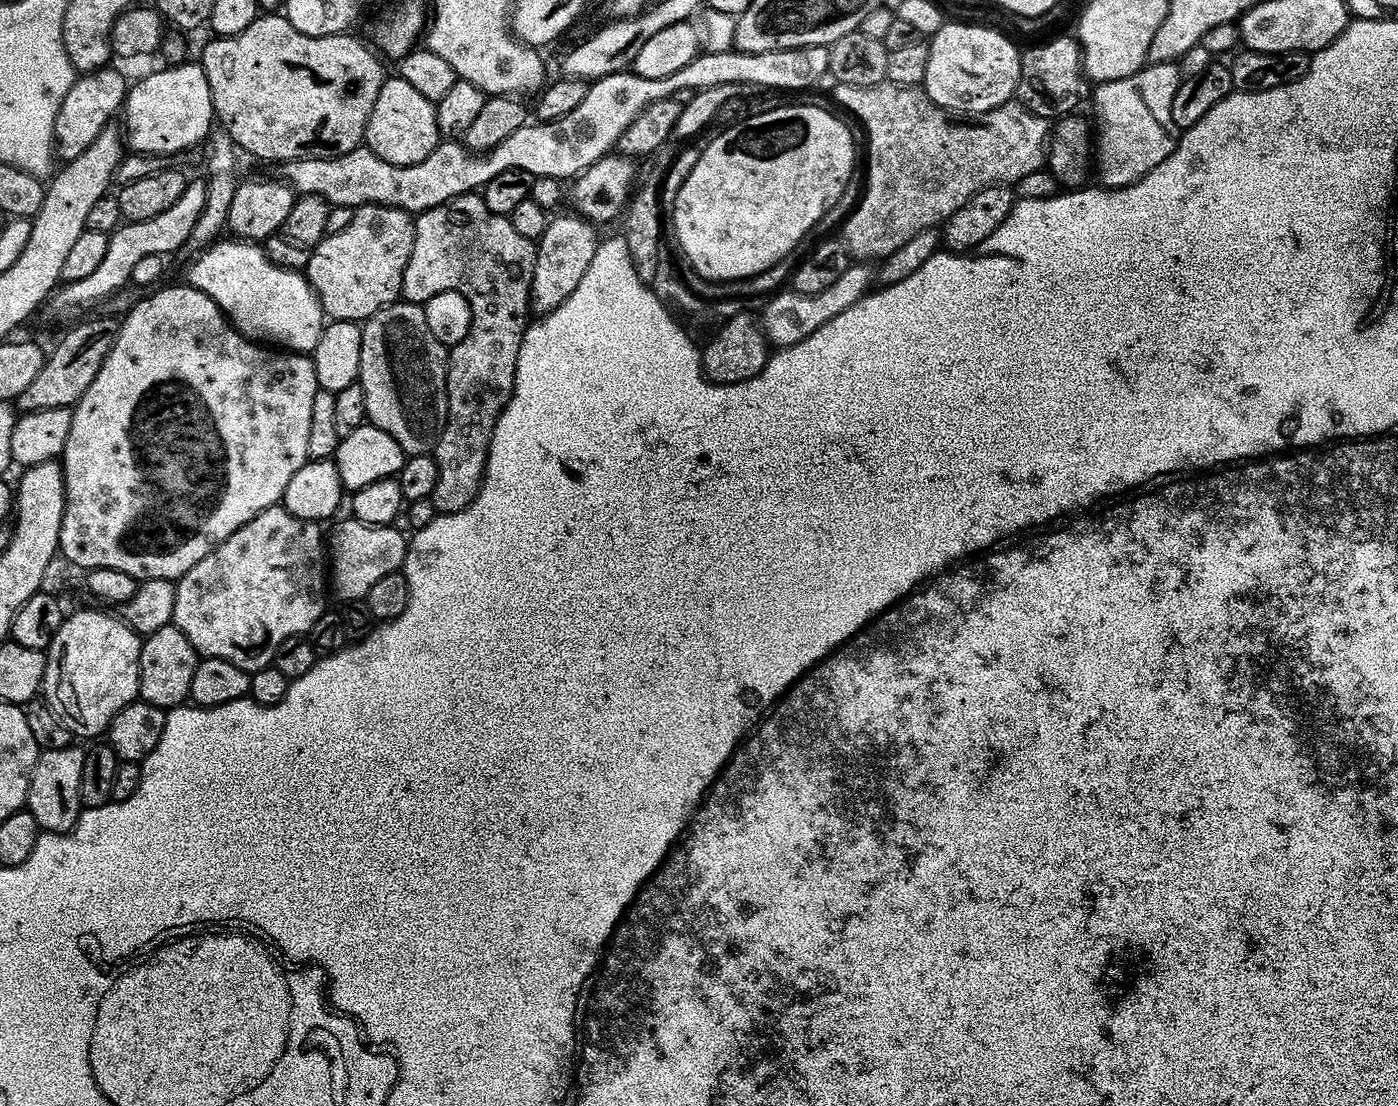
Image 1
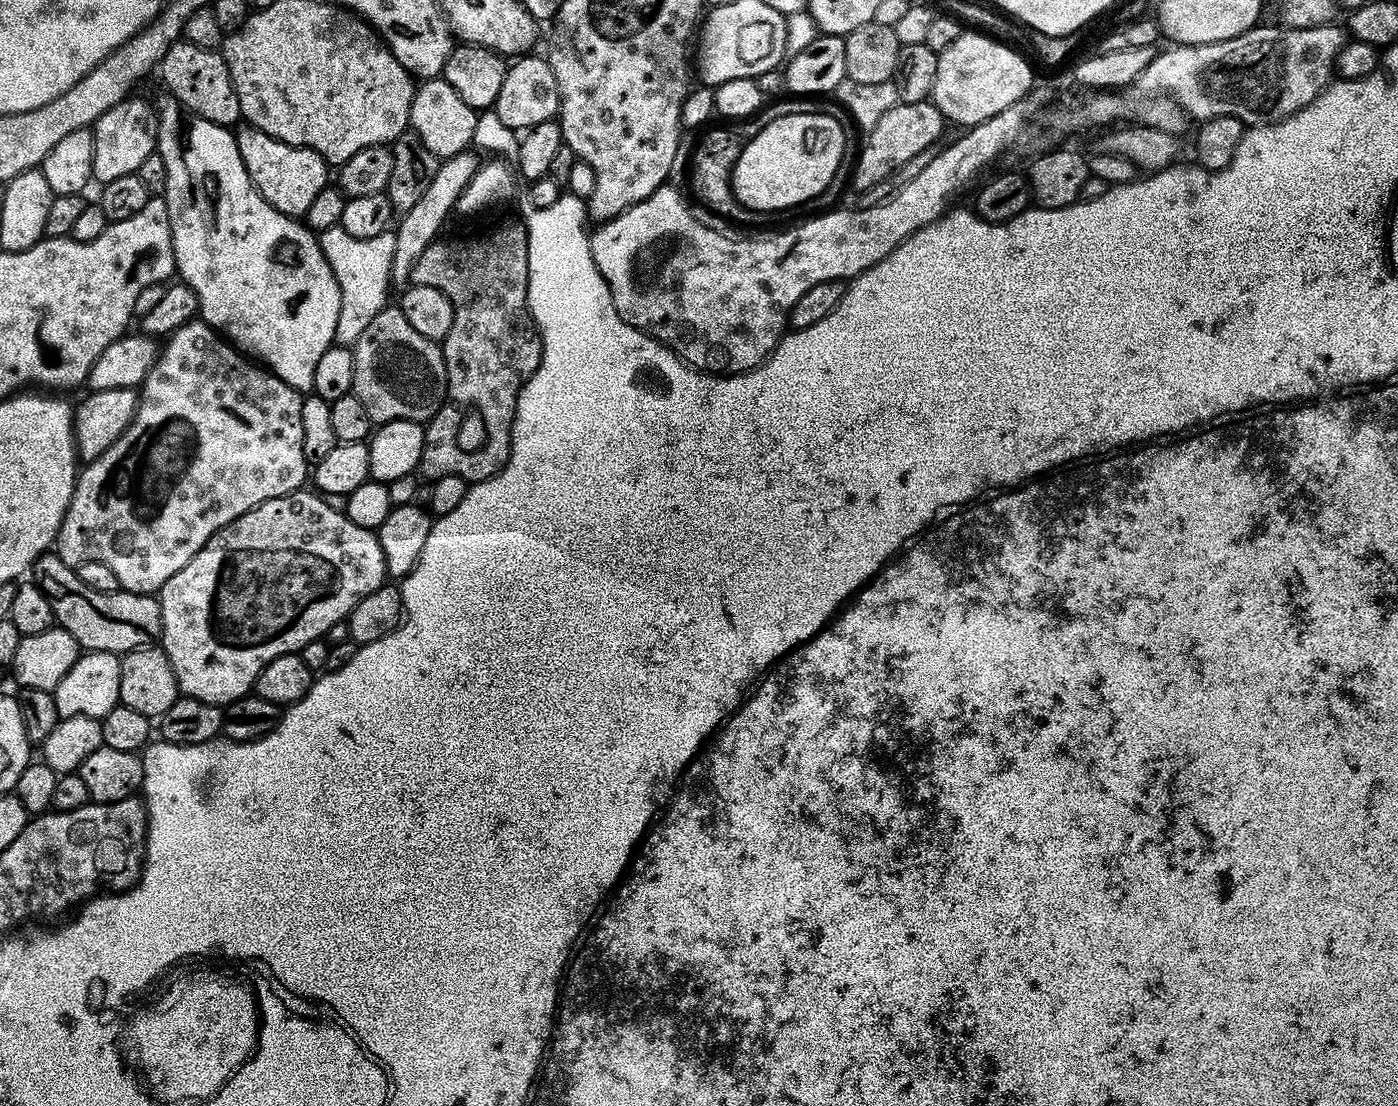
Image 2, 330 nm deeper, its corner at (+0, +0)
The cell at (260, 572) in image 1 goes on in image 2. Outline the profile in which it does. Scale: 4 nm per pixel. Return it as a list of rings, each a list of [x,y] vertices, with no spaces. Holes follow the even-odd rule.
[[[308,491],[292,492],[289,496],[262,502],[254,510],[234,518],[234,522],[219,528],[202,546],[202,550],[198,550],[198,554],[194,554],[194,558],[190,558],[190,562],[186,562],[186,566],[178,570],[178,574],[174,574],[161,586],[158,599],[162,610],[162,647],[170,658],[170,666],[174,666],[174,674],[183,695],[221,706],[233,704],[238,698],[253,691],[258,674],[266,666],[266,662],[274,662],[274,658],[282,654],[299,653],[306,642],[327,637],[330,626],[347,621],[354,606],[358,606],[358,602],[362,602],[366,594],[374,594],[374,590],[386,583],[388,571],[379,535],[373,529],[354,526],[354,522],[350,522],[350,518],[340,508],[326,506],[323,495]]]

